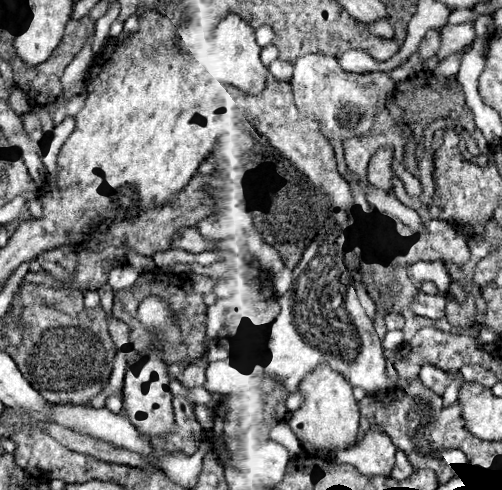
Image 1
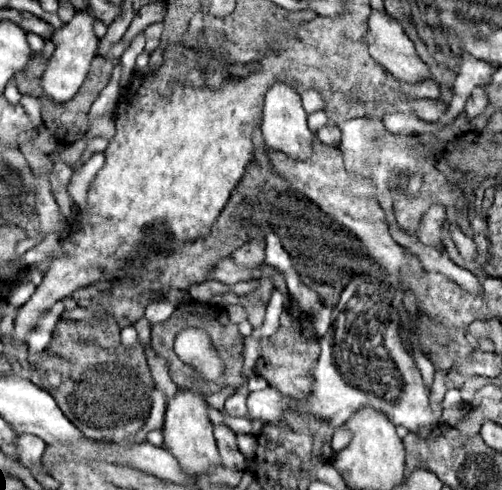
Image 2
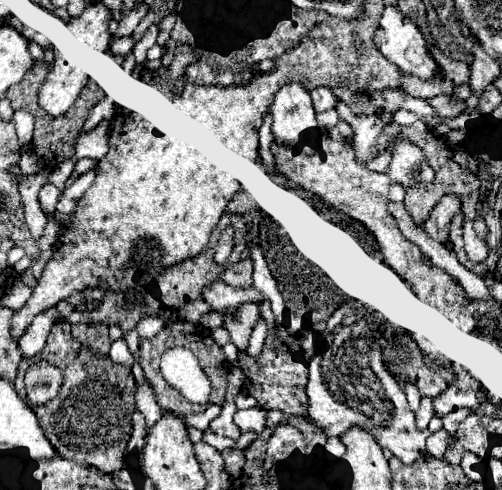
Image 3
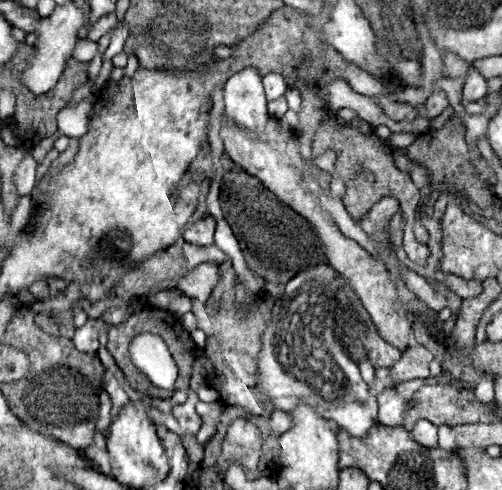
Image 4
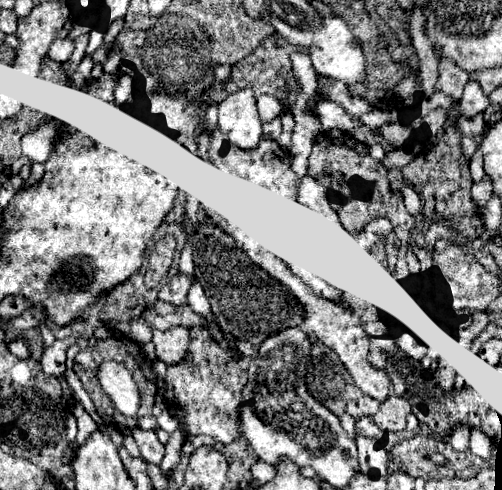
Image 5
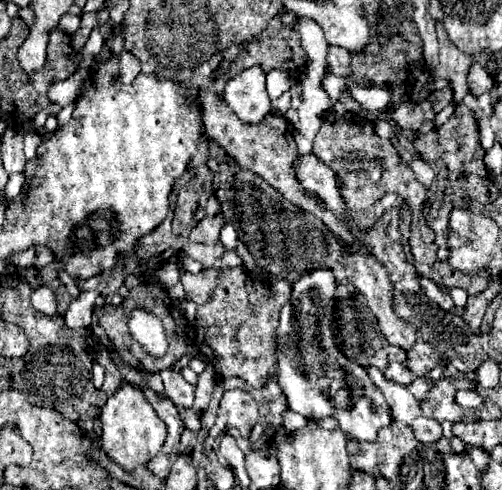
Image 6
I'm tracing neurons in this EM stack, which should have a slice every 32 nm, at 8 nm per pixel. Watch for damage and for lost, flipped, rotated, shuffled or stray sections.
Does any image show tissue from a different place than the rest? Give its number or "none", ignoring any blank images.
none

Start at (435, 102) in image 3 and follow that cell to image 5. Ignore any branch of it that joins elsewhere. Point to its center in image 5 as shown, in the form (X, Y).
(397, 134)

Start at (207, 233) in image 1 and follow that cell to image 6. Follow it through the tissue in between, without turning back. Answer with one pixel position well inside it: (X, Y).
(208, 232)

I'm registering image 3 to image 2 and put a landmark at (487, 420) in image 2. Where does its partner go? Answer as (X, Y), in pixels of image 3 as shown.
(468, 453)

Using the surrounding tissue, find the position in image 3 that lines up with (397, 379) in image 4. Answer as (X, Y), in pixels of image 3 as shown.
(443, 410)

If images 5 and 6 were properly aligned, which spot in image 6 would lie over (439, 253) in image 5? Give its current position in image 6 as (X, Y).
(454, 219)

